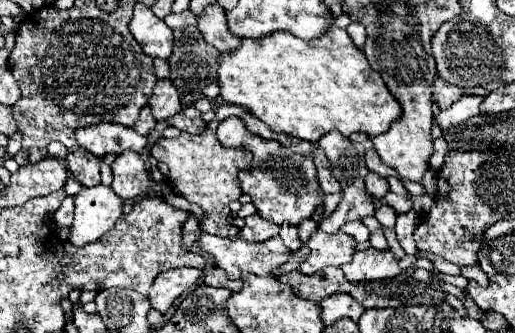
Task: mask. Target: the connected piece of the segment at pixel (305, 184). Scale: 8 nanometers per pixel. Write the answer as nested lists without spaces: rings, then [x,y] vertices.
[[[227,117],[217,127],[217,139],[223,147],[249,149],[253,153],[253,173],[241,173],[241,189],[253,199],[259,215],[277,225],[299,225],[309,219],[319,205],[323,205],[323,193],[317,183],[317,171],[311,157],[301,157],[273,139],[253,135],[239,117]]]

